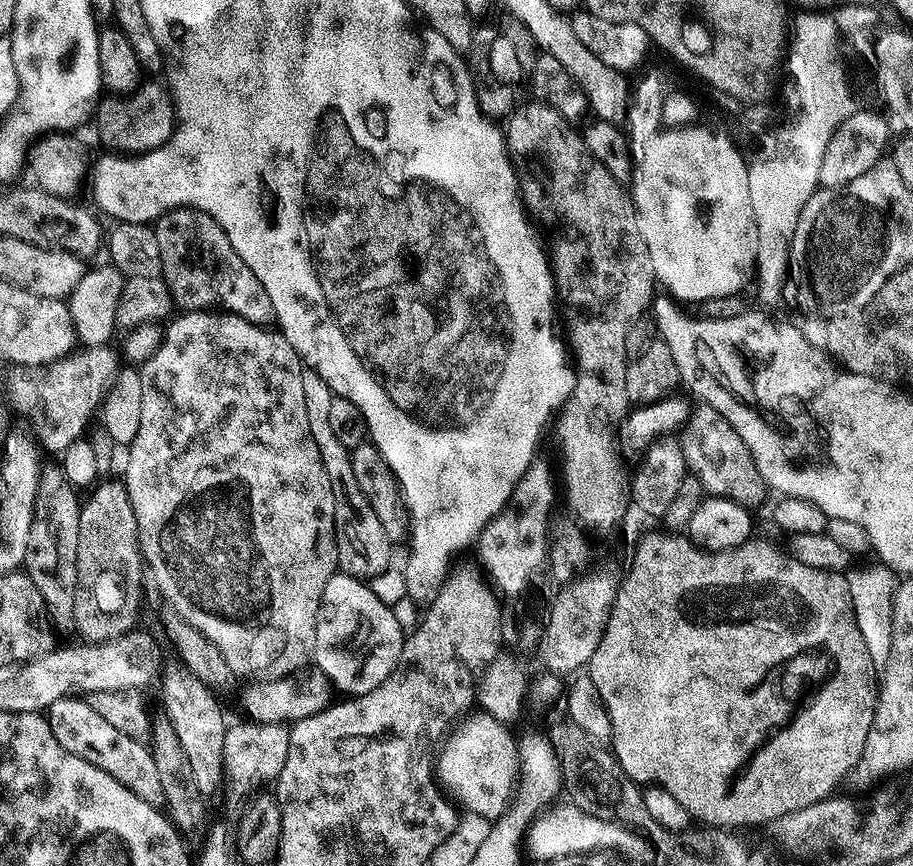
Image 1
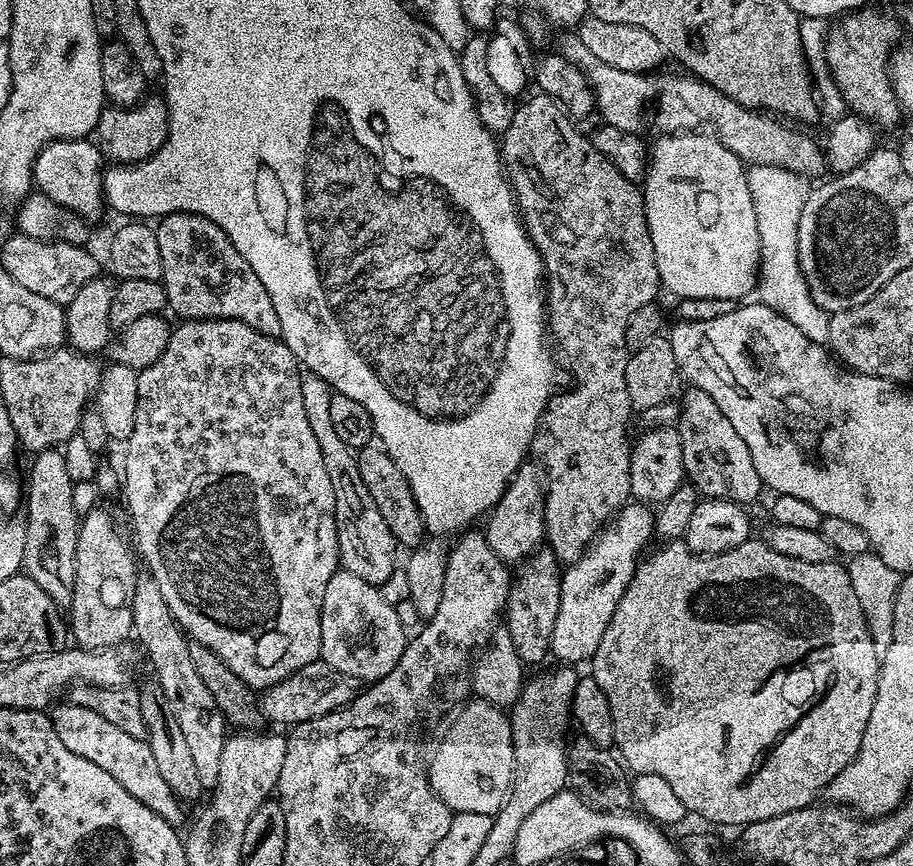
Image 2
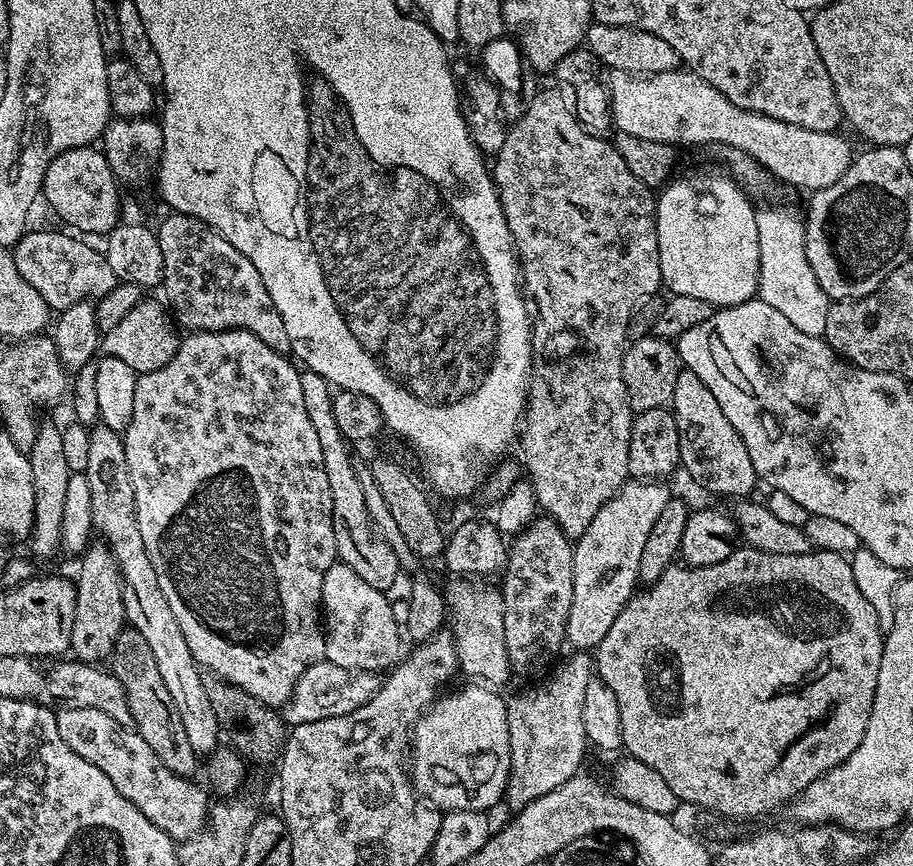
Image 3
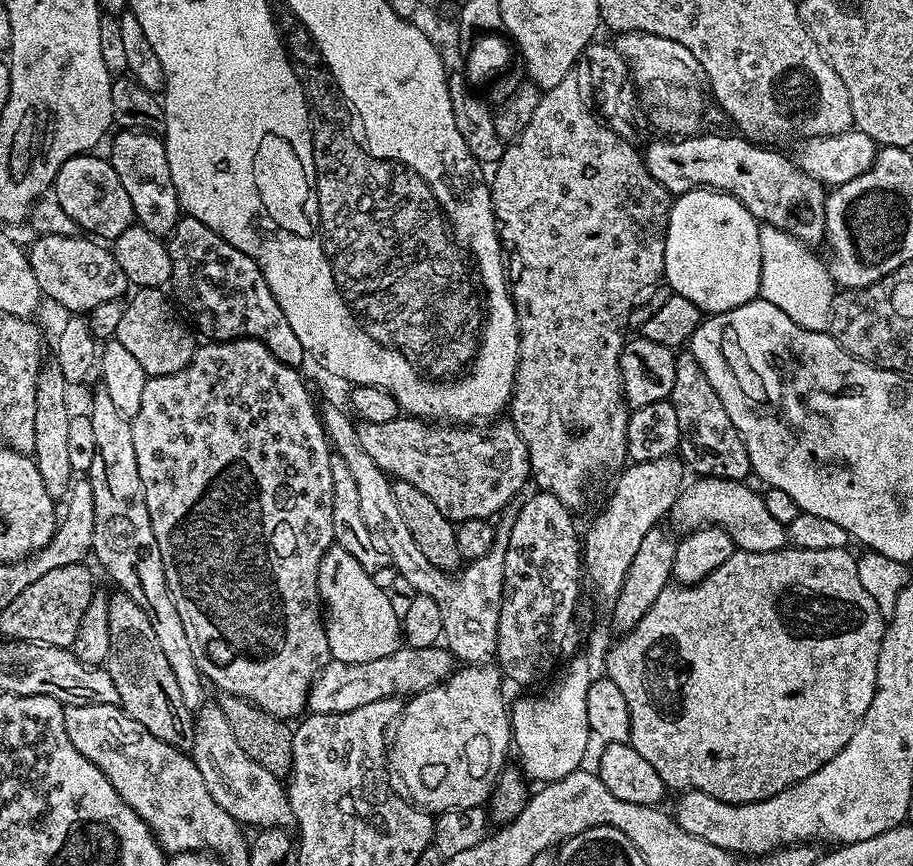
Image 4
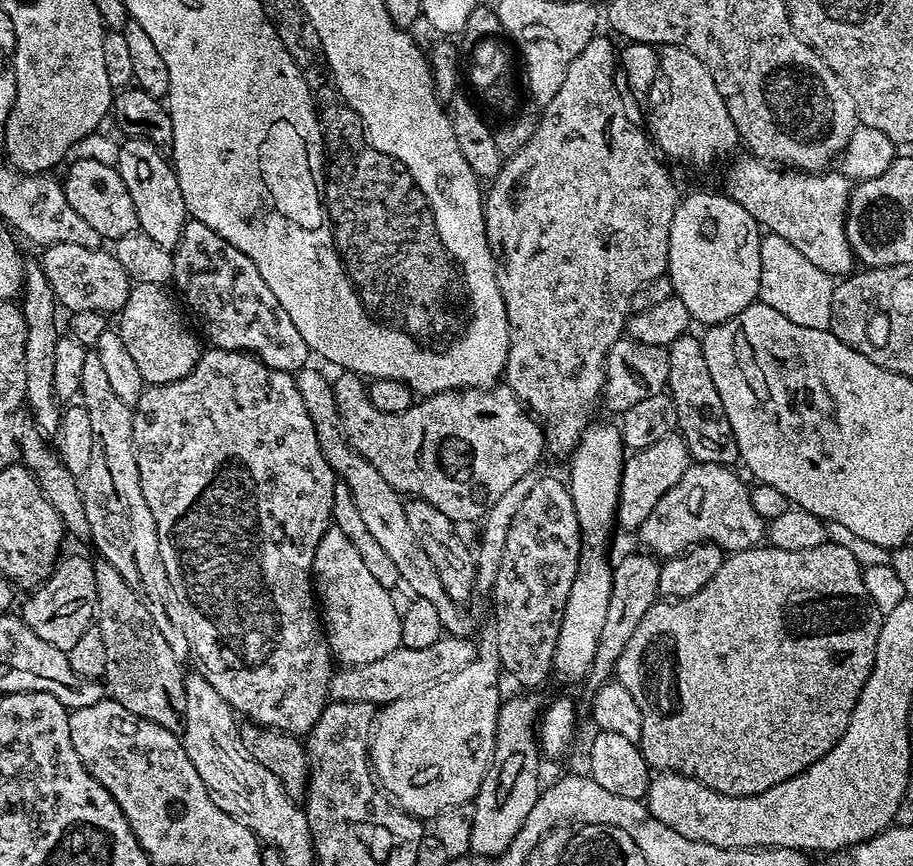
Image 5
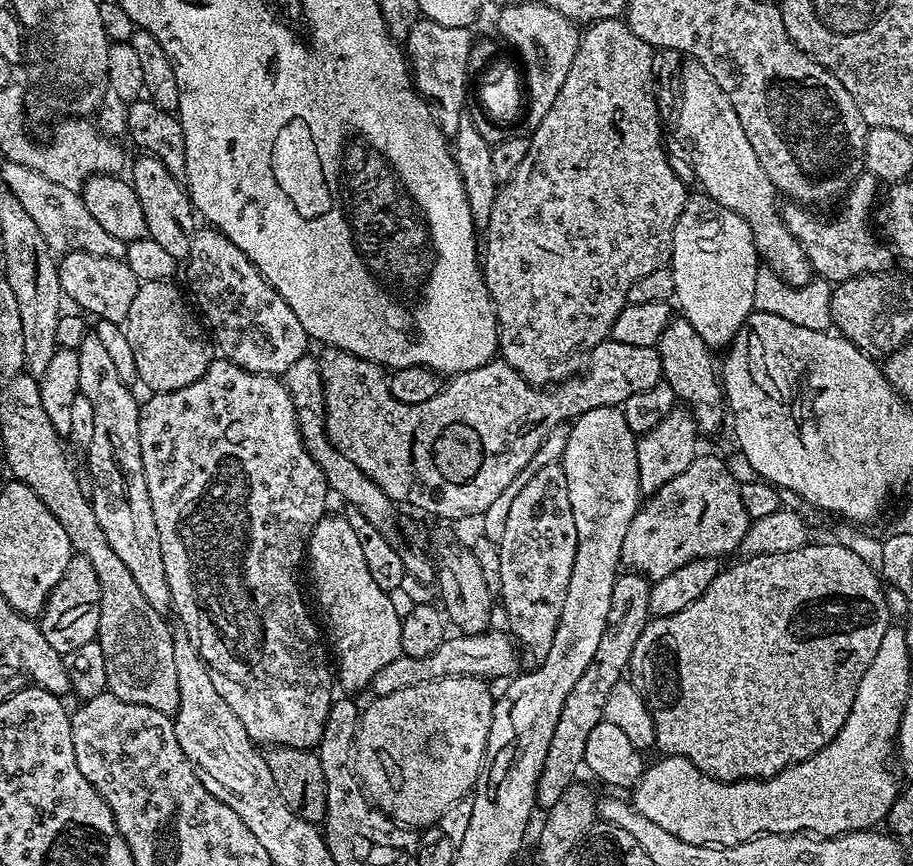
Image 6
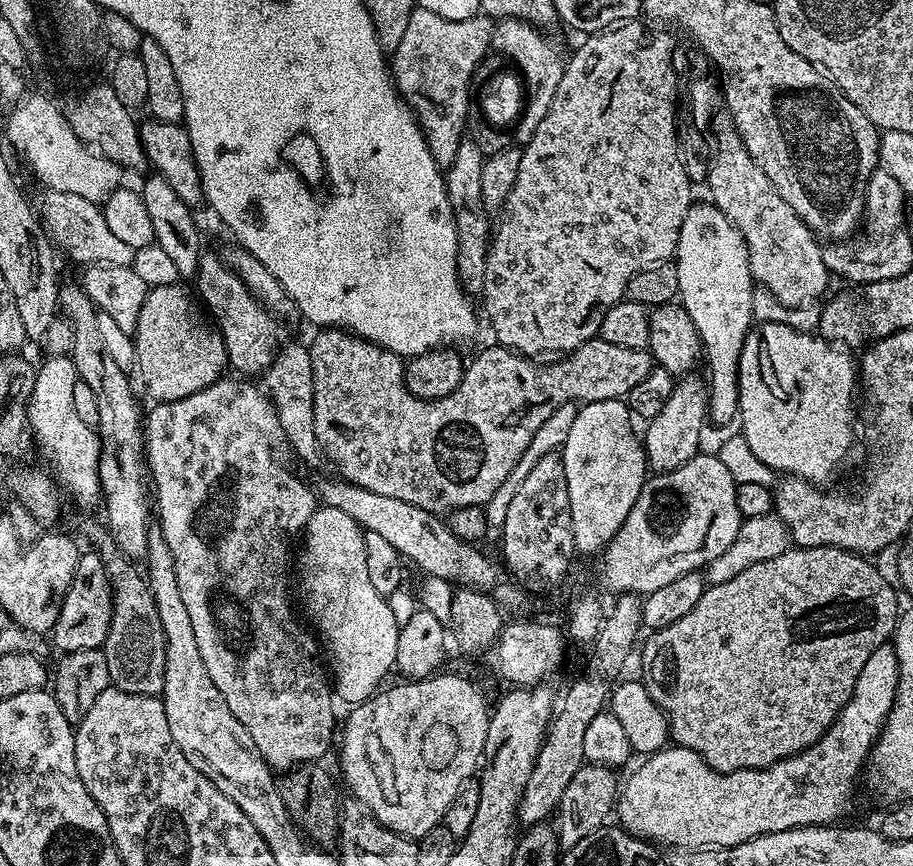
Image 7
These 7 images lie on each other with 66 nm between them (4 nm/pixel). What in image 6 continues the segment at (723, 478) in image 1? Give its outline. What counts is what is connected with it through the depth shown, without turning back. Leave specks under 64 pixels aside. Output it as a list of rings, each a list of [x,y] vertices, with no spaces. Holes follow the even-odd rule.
[[[673,318],[669,320],[655,349],[660,353],[664,371],[663,383],[674,390],[677,401],[692,413],[697,433],[718,431],[726,424],[726,401],[722,395],[722,380],[718,375],[717,361],[716,364],[712,361],[713,349],[709,348],[702,334],[698,334],[698,330],[694,330],[688,320]]]

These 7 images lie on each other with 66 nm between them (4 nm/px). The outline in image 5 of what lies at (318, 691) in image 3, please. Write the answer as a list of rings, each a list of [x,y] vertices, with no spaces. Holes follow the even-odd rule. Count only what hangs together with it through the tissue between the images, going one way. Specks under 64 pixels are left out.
[[[442,634],[438,642],[422,646],[422,650],[401,646],[386,654],[386,658],[378,658],[378,662],[341,667],[333,671],[332,680],[328,684],[328,695],[333,701],[366,702],[373,706],[383,706],[398,702],[398,698],[422,694],[422,690],[430,690],[430,686],[439,680],[448,680],[458,674],[458,670],[466,670],[470,662],[478,659],[478,652],[470,641],[465,636]]]

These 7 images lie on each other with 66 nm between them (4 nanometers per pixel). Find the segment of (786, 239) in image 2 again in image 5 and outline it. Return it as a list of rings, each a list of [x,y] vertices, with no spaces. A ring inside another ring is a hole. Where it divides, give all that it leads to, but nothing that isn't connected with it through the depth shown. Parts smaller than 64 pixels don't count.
[[[771,234],[765,235],[760,241],[760,295],[759,303],[778,310],[778,314],[786,314],[790,322],[798,322],[798,326],[830,329],[830,302],[832,301],[833,277],[826,275],[810,258],[798,254],[786,238],[778,238]]]

